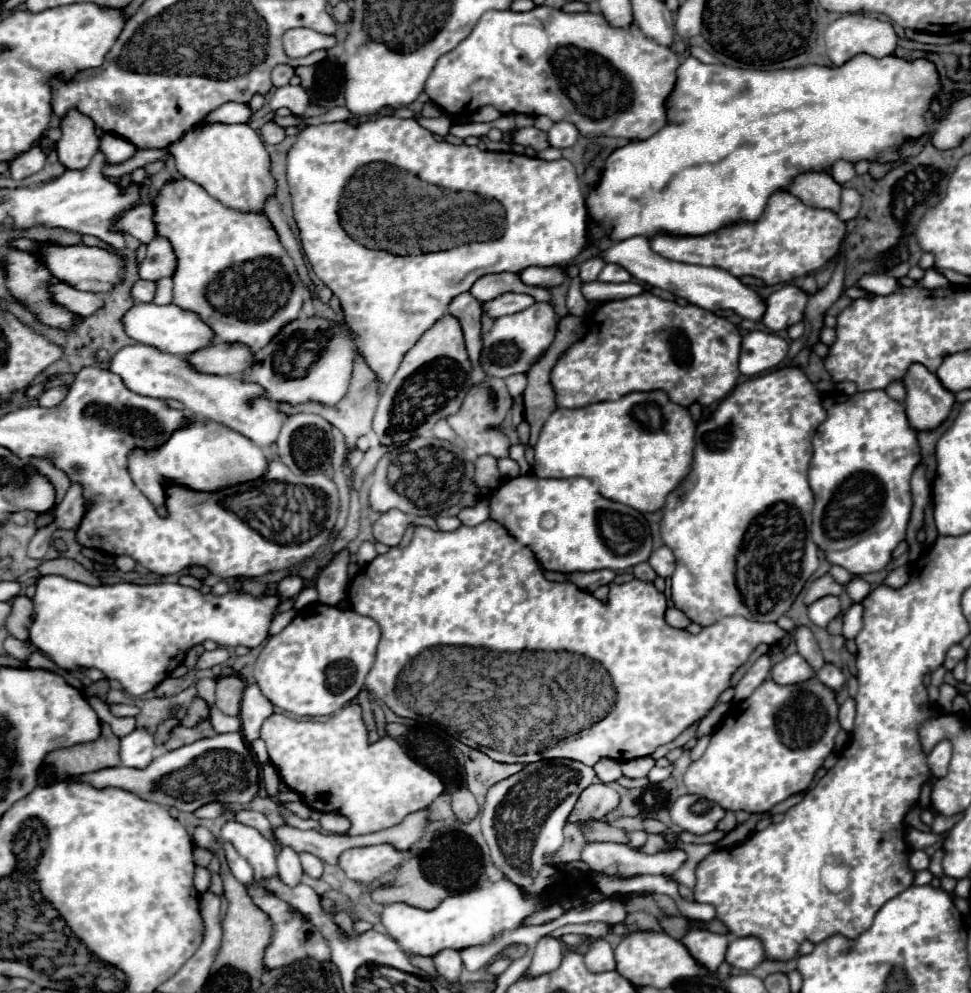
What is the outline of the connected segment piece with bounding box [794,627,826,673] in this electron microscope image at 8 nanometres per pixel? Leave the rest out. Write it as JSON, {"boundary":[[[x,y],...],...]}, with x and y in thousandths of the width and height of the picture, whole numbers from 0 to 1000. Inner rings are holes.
{"boundary":[[[822,631],[818,635],[818,646],[822,650],[822,658],[834,668],[834,672],[838,674],[838,678],[842,678],[842,674],[847,674],[847,670],[851,668],[847,662],[847,656],[836,639],[836,635],[832,631]]]}

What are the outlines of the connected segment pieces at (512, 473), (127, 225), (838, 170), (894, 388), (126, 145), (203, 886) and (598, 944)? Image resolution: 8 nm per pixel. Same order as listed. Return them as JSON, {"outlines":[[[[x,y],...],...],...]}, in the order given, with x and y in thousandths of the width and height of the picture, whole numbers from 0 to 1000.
{"outlines":[[[[517,460],[517,462],[513,464],[513,472],[515,472],[517,480],[521,480],[521,482],[525,482],[525,480],[533,480],[533,478],[536,478],[536,470],[533,470],[533,466],[527,464],[525,460]]],[[[154,204],[138,206],[138,210],[130,210],[130,215],[126,215],[122,223],[117,223],[117,231],[122,231],[122,235],[134,235],[144,245],[154,245],[161,239],[157,215],[159,212]]],[[[863,162],[863,164],[859,164],[859,168],[855,170],[855,176],[859,178],[859,182],[863,182],[865,186],[869,186],[869,184],[877,182],[877,178],[880,178],[882,174],[880,174],[880,166],[877,166],[877,164]]],[[[927,384],[917,386],[917,388],[912,390],[912,396],[915,396],[917,400],[921,400],[923,404],[927,404],[927,406],[931,406],[931,402],[933,402],[933,392],[931,392],[931,388],[929,388]]],[[[107,134],[103,140],[103,152],[109,158],[109,166],[124,166],[124,164],[138,158],[140,148],[134,142],[130,142],[128,138]]],[[[202,873],[200,891],[202,891],[202,895],[204,895],[206,899],[210,899],[210,897],[214,895],[214,891],[216,891],[216,879],[214,879],[214,875],[210,875],[210,873]]],[[[614,946],[608,950],[606,954],[606,960],[601,962],[601,968],[604,968],[604,974],[612,980],[618,980],[618,978],[630,978],[634,974],[632,970],[632,960],[630,960],[630,954],[626,948],[622,946]]]]}

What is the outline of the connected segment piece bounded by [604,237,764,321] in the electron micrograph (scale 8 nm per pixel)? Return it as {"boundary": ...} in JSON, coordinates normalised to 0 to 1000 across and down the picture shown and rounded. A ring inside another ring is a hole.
{"boundary":[[[649,239],[645,243],[632,245],[624,255],[622,261],[626,265],[641,267],[651,279],[655,279],[661,285],[667,285],[669,289],[680,289],[686,293],[692,293],[696,299],[706,301],[713,307],[719,307],[729,313],[739,313],[739,311],[754,311],[766,321],[783,323],[787,315],[787,303],[768,287],[764,287],[756,277],[744,273],[744,271],[731,271],[731,269],[721,269],[721,267],[706,267],[706,265],[696,265],[696,263],[686,263],[684,259],[678,259],[669,251],[669,245],[665,239]]]}

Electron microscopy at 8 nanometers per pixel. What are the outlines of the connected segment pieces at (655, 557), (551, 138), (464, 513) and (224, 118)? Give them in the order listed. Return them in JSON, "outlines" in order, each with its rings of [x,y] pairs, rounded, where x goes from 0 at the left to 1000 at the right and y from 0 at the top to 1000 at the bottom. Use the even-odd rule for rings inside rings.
{"outlines":[[[[686,549],[674,553],[667,567],[676,575],[676,579],[680,579],[680,581],[690,581],[694,575],[694,559]]],[[[583,122],[571,124],[568,130],[564,132],[564,144],[566,144],[566,148],[573,148],[573,150],[589,148],[593,144],[593,140],[595,140],[595,130]]],[[[494,501],[492,507],[488,511],[480,511],[472,517],[476,529],[482,529],[482,531],[488,531],[488,529],[494,529],[503,523],[503,501]]],[[[233,104],[233,106],[220,110],[218,114],[214,114],[214,118],[210,122],[214,122],[214,124],[255,124],[260,116],[262,116],[262,112],[257,110],[257,106]]]]}

